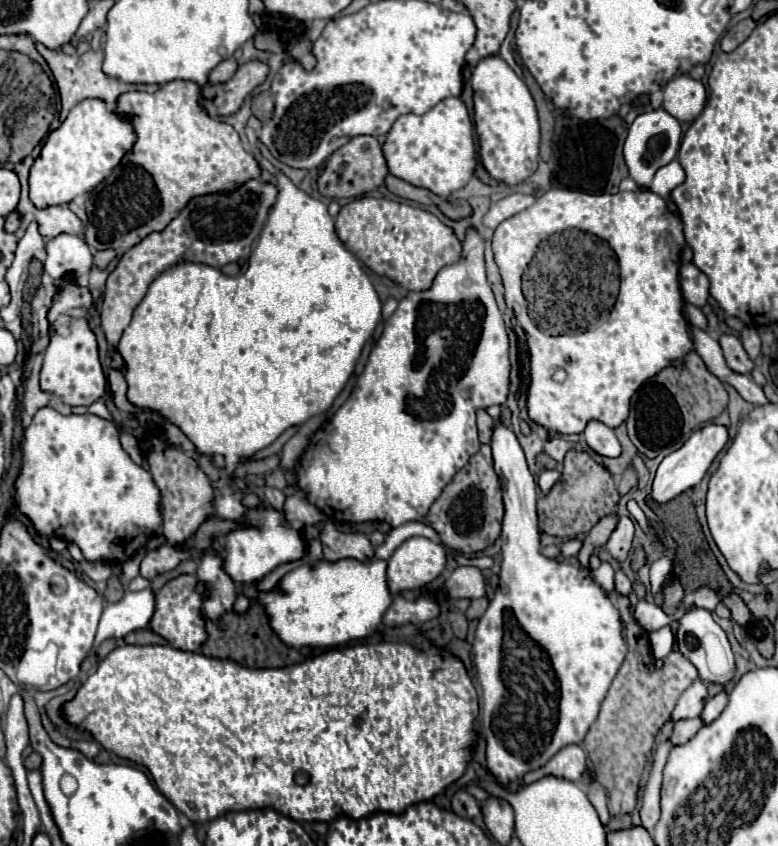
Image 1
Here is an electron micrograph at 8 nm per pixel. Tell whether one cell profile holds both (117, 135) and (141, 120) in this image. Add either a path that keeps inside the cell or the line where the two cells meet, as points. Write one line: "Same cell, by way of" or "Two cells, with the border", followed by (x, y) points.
Two cells, with the border (119, 163), (122, 157), (132, 148), (132, 145), (134, 145), (136, 136), (130, 118), (120, 119), (112, 111), (112, 108)

